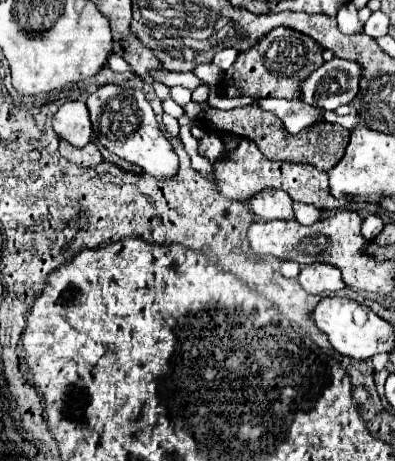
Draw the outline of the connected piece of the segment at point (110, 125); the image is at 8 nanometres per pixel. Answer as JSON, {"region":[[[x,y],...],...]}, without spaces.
{"region":[[[106,84],[88,96],[86,106],[90,110],[94,134],[106,150],[128,160],[130,164],[140,166],[144,172],[152,176],[168,178],[178,170],[178,156],[174,154],[166,136],[160,132],[156,116],[142,92],[118,84]]]}

